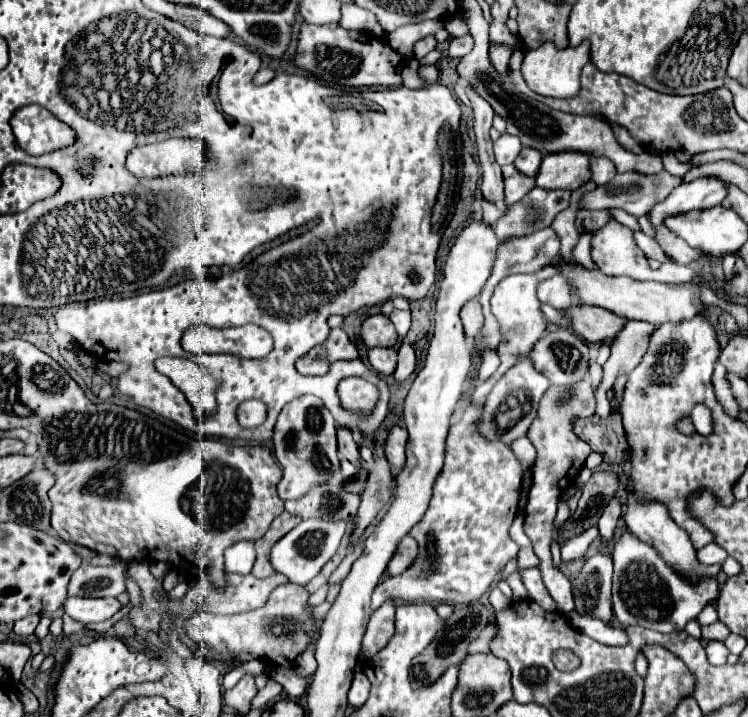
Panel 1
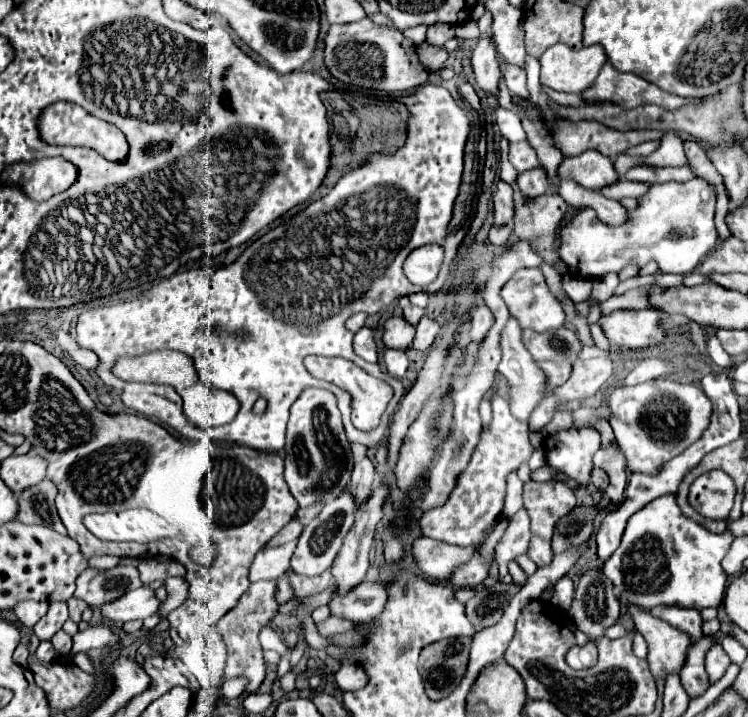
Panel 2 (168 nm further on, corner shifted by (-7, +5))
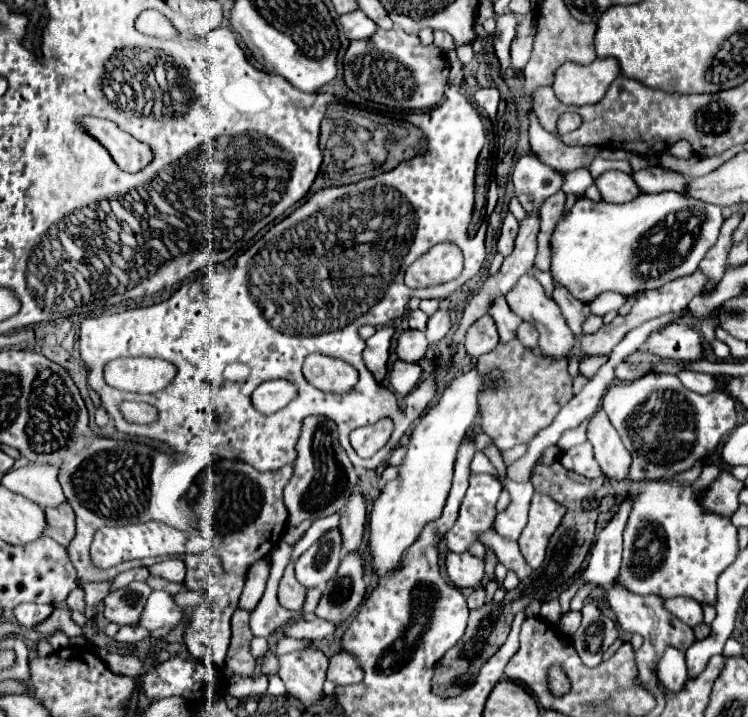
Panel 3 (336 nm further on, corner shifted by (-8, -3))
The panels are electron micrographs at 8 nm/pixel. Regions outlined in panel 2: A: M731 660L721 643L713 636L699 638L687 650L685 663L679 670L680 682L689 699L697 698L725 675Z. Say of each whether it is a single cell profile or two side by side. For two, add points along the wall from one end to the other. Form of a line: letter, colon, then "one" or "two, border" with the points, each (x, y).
A: two, border (716, 642), (706, 652), (703, 660), (704, 669), (710, 684)

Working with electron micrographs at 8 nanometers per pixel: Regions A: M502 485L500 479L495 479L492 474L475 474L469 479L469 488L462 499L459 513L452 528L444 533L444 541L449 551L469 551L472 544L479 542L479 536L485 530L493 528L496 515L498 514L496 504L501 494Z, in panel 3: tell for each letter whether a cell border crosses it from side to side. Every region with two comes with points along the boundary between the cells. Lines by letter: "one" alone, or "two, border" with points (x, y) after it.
A: one

